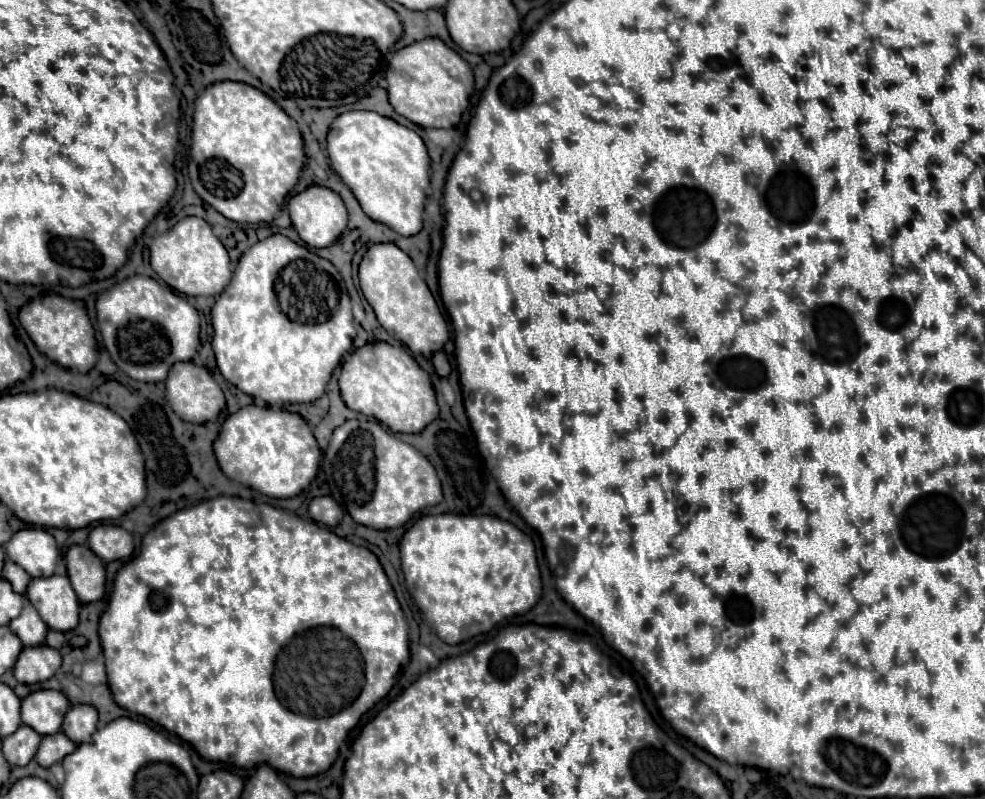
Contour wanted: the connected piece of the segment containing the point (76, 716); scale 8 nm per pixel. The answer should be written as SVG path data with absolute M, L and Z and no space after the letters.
M78 704L78 706L68 708L68 712L64 716L62 732L72 742L84 742L84 740L92 740L92 732L96 730L96 724L98 724L96 708Z

